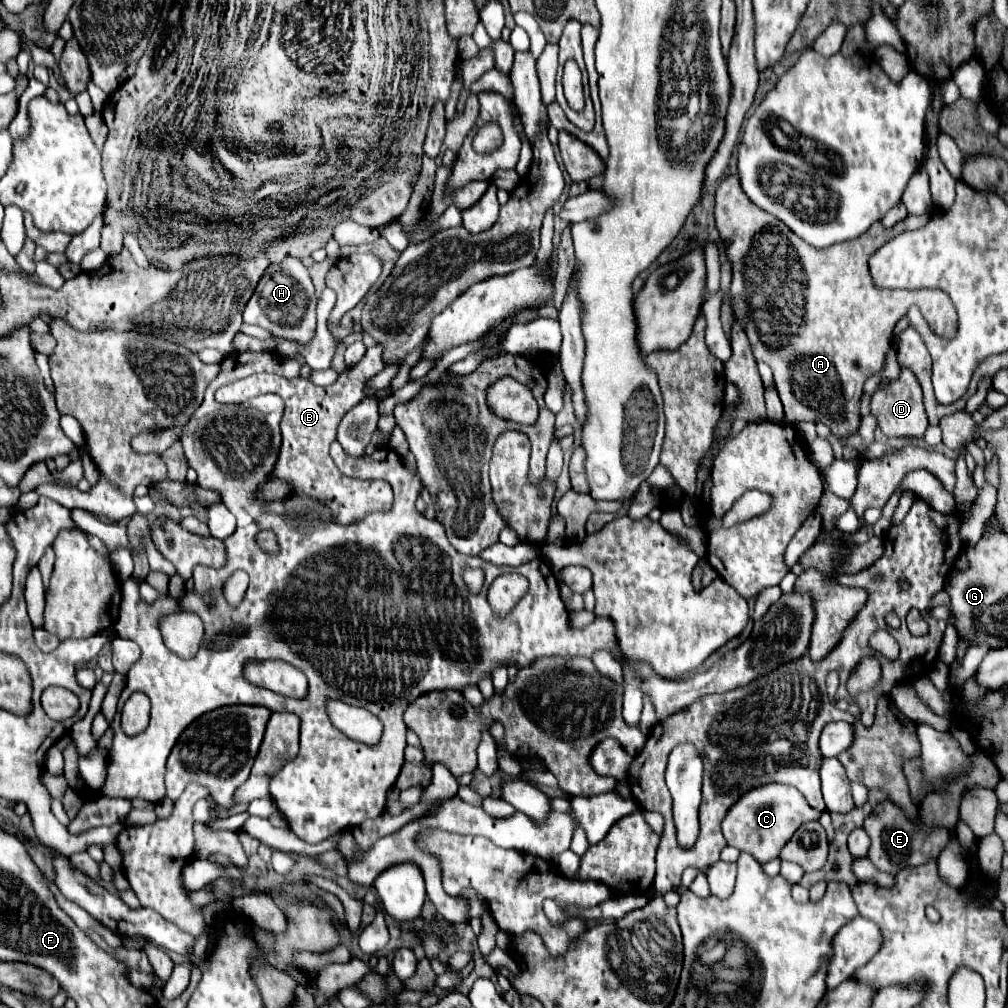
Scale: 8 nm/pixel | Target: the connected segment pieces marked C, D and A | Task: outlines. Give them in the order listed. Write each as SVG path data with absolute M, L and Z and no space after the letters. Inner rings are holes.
M769 783L747 791L733 807L729 807L721 829L727 839L727 845L739 849L741 853L753 855L759 863L767 863L779 857L781 847L803 823L817 821L819 817L821 813L809 807L809 803L795 787L783 783Z
M905 367L901 369L901 375L897 381L893 381L885 387L877 387L877 391L873 393L873 399L871 399L871 413L877 417L879 429L887 437L923 437L925 429L929 427L927 413L923 407L921 385L915 379L915 375L911 371L907 371Z
M729 175L725 177L725 189L719 187L715 193L715 219L721 241L727 247L727 257L733 263L731 303L735 319L745 327L755 359L771 367L785 415L793 425L801 421L821 421L839 439L859 431L859 403L863 395L863 383L883 367L885 355L891 349L893 327L911 305L921 309L937 335L949 339L957 332L958 315L947 293L939 289L883 289L877 287L869 275L871 255L895 235L923 227L931 219L931 213L921 217L907 215L891 229L885 229L881 223L873 223L861 237L853 241L835 243L827 249L815 249L799 239L777 217L761 211L755 203L751 203L741 189L739 177Z

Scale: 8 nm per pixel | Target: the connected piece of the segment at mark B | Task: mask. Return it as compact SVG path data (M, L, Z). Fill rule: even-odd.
M373 345L367 349L367 353L357 365L347 367L339 375L339 379L329 387L313 385L307 379L285 379L279 375L259 373L259 375L251 375L241 381L235 381L227 385L227 389L221 387L215 397L219 403L245 403L247 399L253 399L263 393L277 393L285 401L285 415L281 421L283 445L281 445L281 455L275 465L275 471L271 473L271 479L291 481L293 493L303 493L327 503L337 523L353 523L355 519L361 519L367 513L389 511L394 498L393 491L386 481L351 479L339 473L333 459L329 457L329 445L335 441L339 419L351 407L361 403L367 395L373 395L377 399L389 397L389 389L367 387L367 381L373 375L381 373L383 367L385 367L383 347Z

